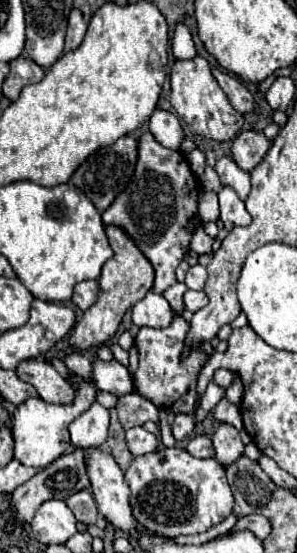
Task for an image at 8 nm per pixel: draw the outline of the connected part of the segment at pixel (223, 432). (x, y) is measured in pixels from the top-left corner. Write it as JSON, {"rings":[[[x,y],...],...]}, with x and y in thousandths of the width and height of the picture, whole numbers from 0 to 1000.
{"rings":[[[744,767],[731,774],[731,781],[717,785],[717,807],[724,807],[724,817],[731,817],[731,832],[751,839],[751,843],[771,843],[785,839],[811,821],[818,821],[818,799],[811,799],[811,788],[798,781],[791,770],[778,767]]]}

